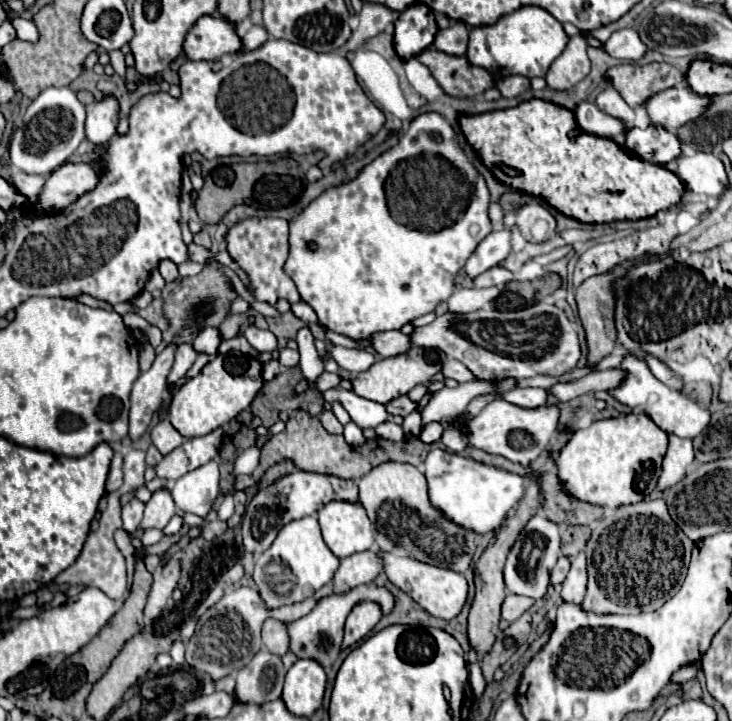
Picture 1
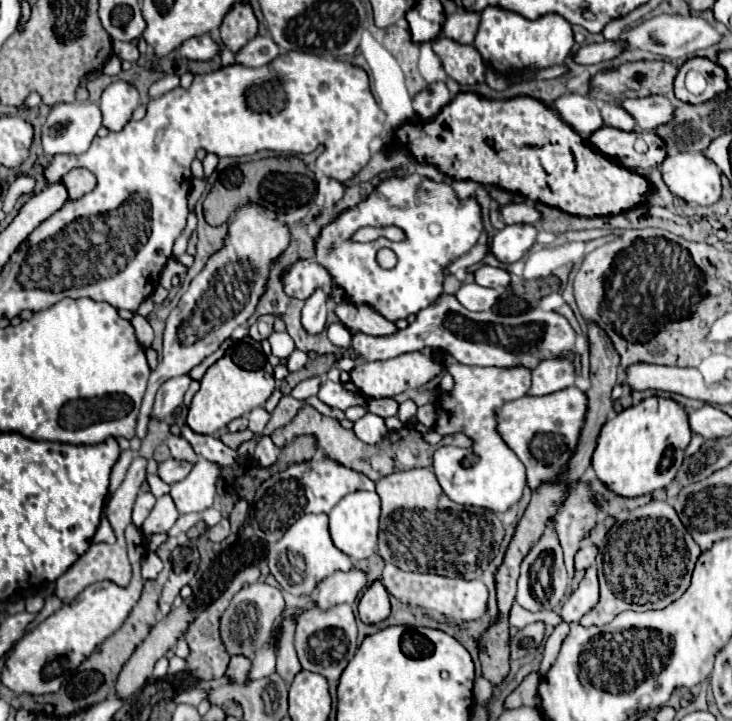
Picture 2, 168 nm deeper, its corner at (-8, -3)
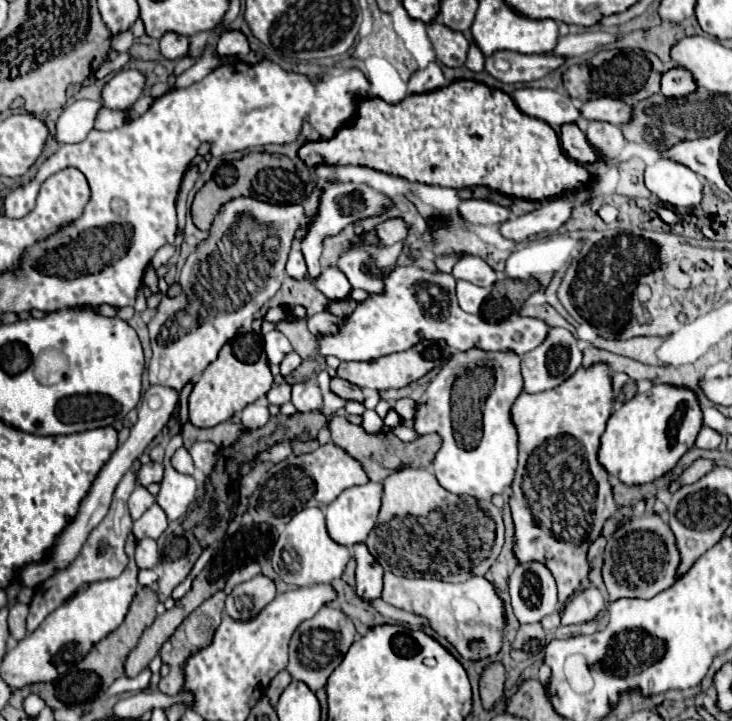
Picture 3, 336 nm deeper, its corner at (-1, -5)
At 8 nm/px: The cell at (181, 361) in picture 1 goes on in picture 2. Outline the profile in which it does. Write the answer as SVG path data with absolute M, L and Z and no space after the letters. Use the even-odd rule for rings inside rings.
M178 376L178 378L170 378L168 382L164 382L160 390L156 392L156 400L152 408L154 418L158 420L170 418L174 410L182 404L188 386L190 386L190 376Z

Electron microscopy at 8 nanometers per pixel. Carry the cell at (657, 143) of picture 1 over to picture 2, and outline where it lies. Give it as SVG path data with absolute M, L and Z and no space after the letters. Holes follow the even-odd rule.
M602 126L600 130L596 130L596 134L590 134L586 142L594 150L600 150L600 154L604 154L606 158L612 158L616 164L630 170L648 170L652 166L658 166L666 158L664 144L654 132L638 134ZM638 138L644 138L644 142L648 144L646 152L636 152L634 144Z

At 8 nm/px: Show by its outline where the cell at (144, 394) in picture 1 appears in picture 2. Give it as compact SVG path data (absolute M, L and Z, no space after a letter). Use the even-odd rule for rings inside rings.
M254 204L240 206L240 210L236 210L226 224L228 234L224 238L222 248L206 260L206 266L194 276L178 306L166 318L164 352L160 364L156 366L156 370L151 371L148 378L142 408L138 414L138 438L146 436L146 426L152 416L156 390L166 380L182 376L190 372L194 366L198 366L226 340L230 340L232 332L254 314L260 296L266 292L270 266L282 256L292 238L284 218Z

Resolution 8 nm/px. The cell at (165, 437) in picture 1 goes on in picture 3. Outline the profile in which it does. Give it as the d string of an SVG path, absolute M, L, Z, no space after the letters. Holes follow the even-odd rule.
M179 448L173 456L171 456L171 464L177 472L181 474L193 474L195 472L195 466L193 466L193 460L189 456L189 452L185 448Z

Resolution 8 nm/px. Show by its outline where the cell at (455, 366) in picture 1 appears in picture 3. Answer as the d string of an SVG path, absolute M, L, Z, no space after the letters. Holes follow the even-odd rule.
M459 352L449 358L441 372L433 378L427 392L417 400L415 430L437 432L443 438L439 452L433 458L433 470L439 484L457 496L473 496L477 500L491 500L495 494L503 494L511 486L517 468L517 432L509 420L509 408L523 392L519 356L513 352ZM479 388L491 388L483 404L479 406Z

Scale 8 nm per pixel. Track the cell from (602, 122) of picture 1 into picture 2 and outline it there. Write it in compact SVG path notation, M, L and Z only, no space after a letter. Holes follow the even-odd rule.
M564 94L550 102L550 108L558 112L558 116L572 126L582 138L588 138L594 130L602 128L604 122L600 118L600 110L590 96L580 94Z

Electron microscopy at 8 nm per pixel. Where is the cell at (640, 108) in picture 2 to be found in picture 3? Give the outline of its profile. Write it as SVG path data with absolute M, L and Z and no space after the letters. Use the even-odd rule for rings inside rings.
M617 98L589 100L581 108L581 116L587 120L605 120L611 124L629 124L635 116L633 106Z

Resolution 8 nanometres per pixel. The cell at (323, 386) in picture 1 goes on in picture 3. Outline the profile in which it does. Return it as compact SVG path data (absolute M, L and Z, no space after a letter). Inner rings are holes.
M283 382L279 386L273 386L267 392L267 400L269 400L269 404L277 404L277 406L281 406L285 402L291 402L291 384Z

